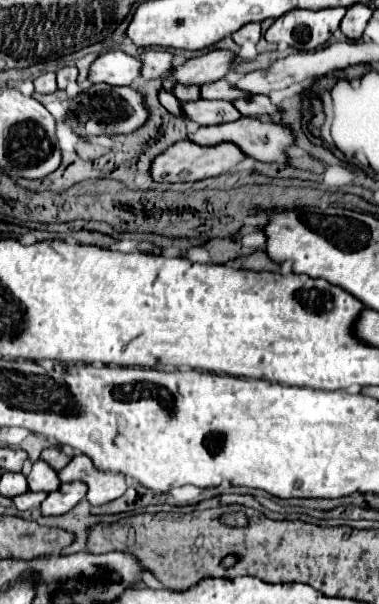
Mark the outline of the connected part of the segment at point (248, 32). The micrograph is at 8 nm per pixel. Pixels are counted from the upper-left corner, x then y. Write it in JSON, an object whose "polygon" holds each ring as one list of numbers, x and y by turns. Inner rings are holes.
{"polygon":[[245,23,245,25,243,25,239,31,235,31,231,37,233,37,233,41,235,41,237,45,243,45,245,41,257,43,259,37,261,37,261,27,259,27,259,23]]}

